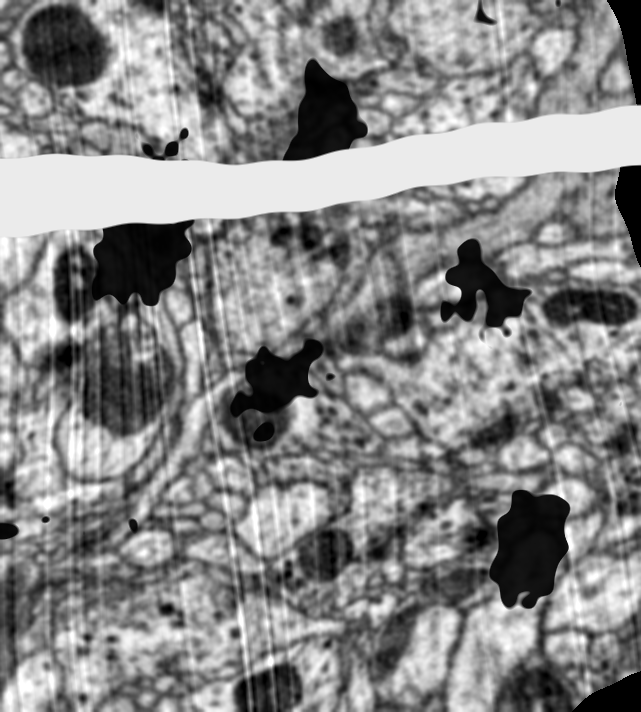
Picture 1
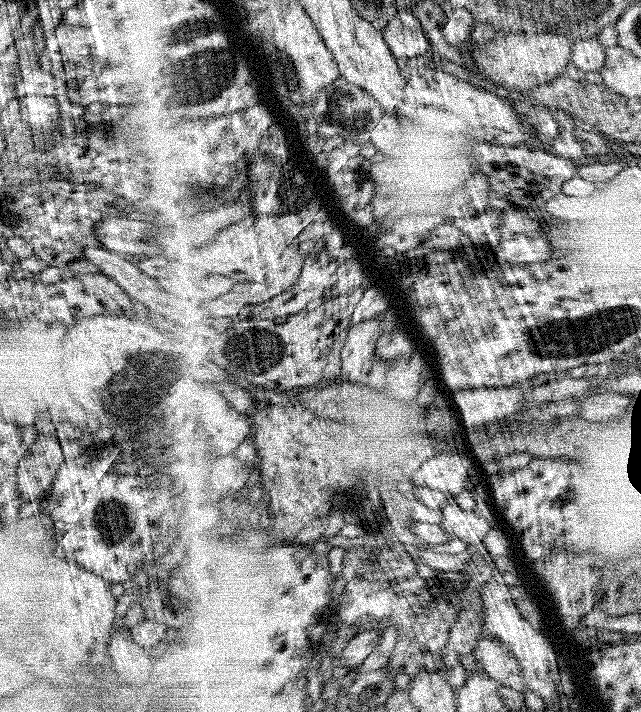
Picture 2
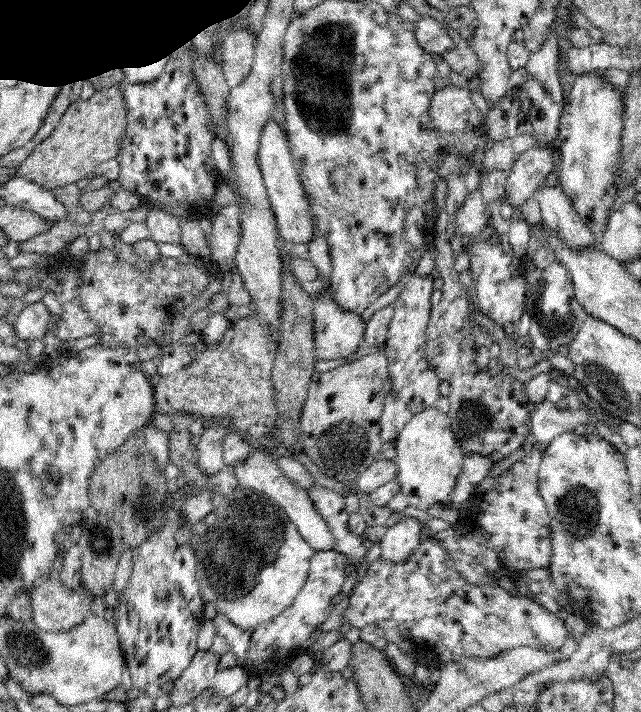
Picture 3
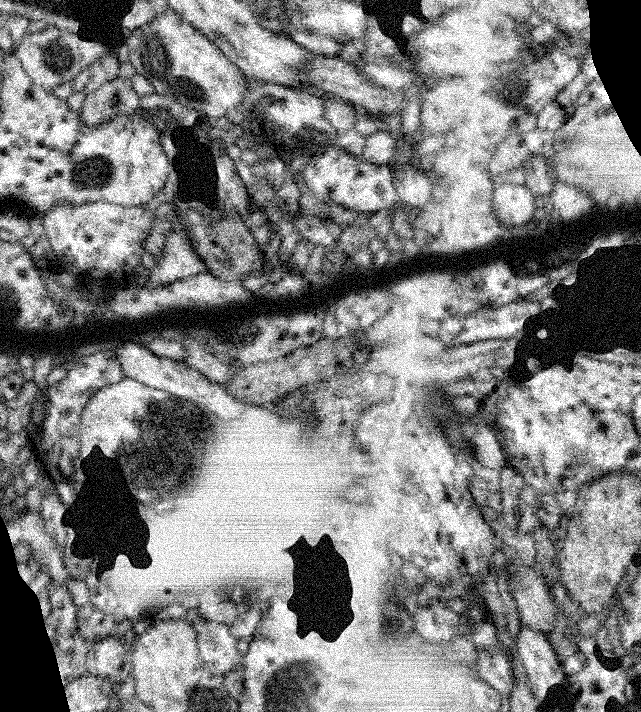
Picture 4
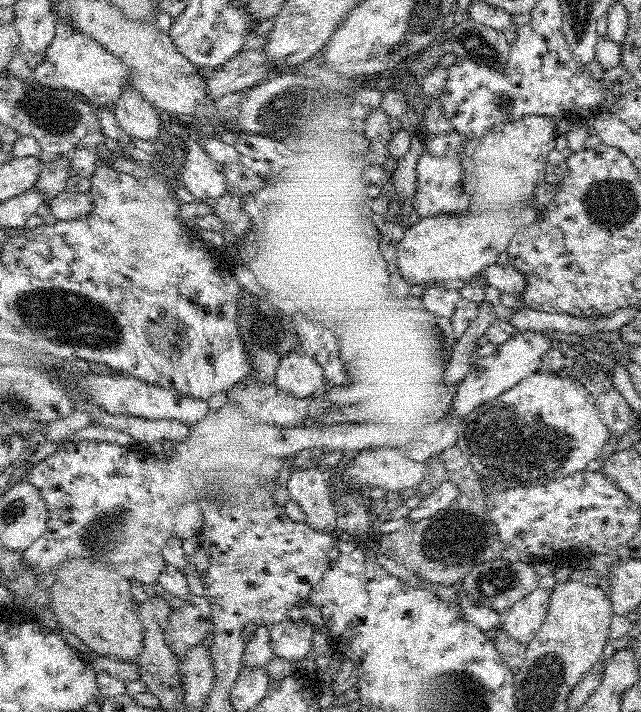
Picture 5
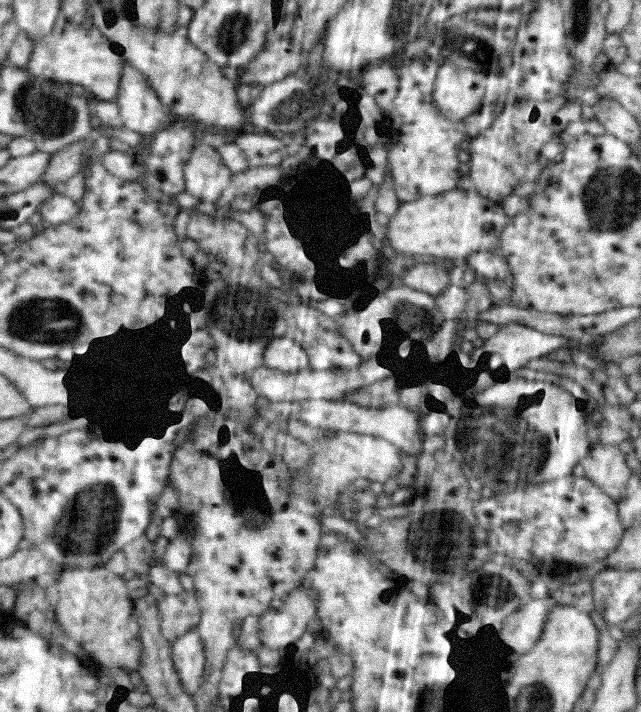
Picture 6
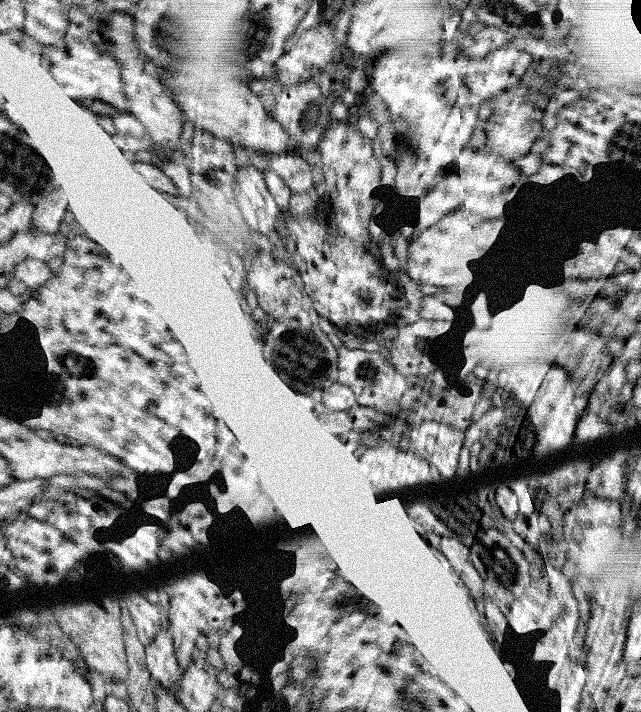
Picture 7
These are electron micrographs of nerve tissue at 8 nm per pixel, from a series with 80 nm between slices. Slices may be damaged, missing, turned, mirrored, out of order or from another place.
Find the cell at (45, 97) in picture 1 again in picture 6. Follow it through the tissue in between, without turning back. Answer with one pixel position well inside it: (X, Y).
(521, 631)

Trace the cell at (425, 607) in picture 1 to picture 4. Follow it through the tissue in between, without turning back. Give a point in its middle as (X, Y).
(172, 57)

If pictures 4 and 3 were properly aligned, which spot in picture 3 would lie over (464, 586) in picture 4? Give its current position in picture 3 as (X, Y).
(62, 283)

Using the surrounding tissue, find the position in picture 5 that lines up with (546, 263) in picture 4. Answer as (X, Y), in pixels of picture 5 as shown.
(84, 339)

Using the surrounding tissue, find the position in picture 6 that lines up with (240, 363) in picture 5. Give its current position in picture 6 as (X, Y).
(220, 344)

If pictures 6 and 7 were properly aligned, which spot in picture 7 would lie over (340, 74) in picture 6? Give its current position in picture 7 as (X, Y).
(356, 73)

